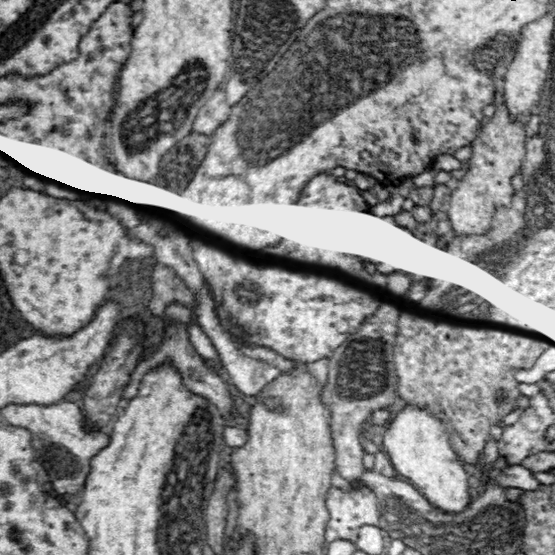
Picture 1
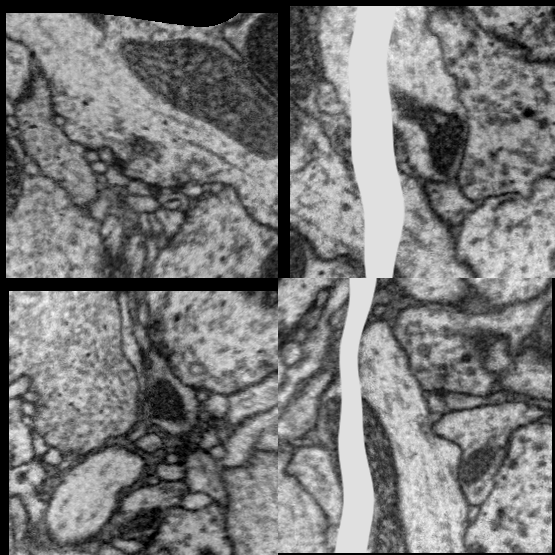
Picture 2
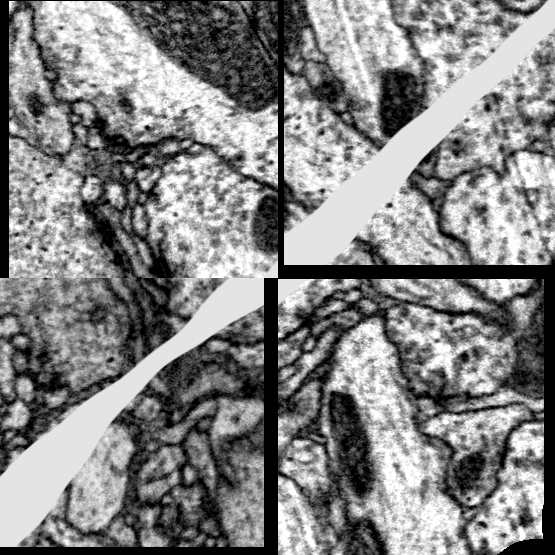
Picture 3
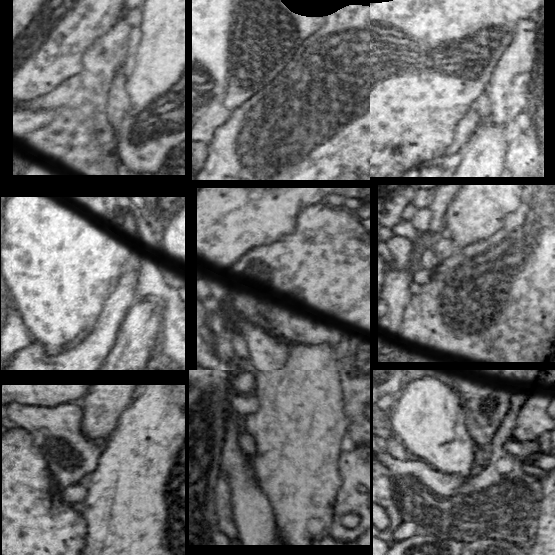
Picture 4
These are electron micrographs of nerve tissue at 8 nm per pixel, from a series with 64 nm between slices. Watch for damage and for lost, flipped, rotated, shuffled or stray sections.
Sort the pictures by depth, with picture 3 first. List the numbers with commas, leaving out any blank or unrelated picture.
3, 2, 1, 4

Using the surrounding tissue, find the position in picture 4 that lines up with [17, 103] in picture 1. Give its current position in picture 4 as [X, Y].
[19, 119]

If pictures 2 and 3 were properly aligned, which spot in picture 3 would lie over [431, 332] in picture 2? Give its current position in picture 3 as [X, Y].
[427, 333]

